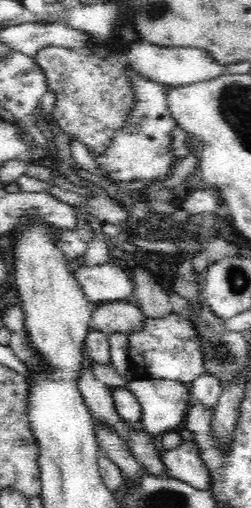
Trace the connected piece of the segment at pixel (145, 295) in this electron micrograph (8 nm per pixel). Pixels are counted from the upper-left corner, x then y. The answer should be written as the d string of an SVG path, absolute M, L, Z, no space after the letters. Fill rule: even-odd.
M136 267L129 274L134 283L132 300L147 318L166 318L168 314L190 316L190 301L171 292L169 296L147 269Z

